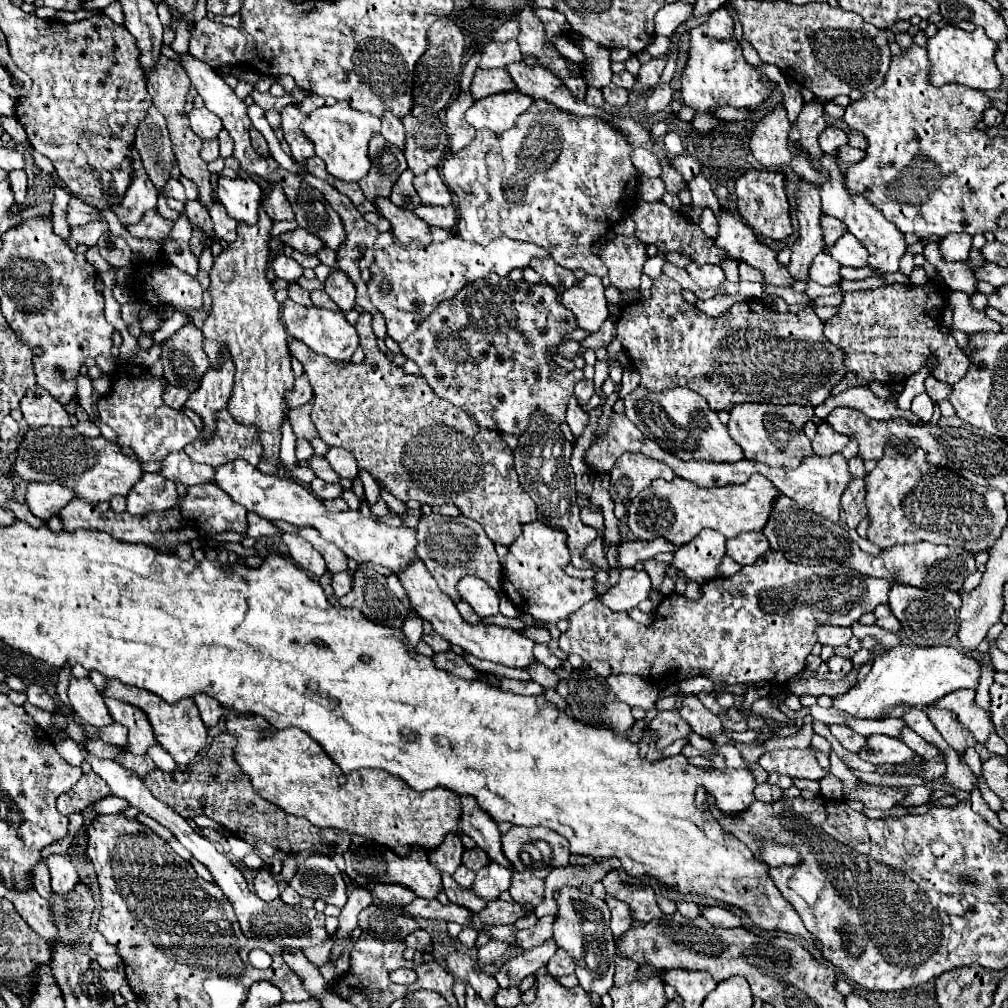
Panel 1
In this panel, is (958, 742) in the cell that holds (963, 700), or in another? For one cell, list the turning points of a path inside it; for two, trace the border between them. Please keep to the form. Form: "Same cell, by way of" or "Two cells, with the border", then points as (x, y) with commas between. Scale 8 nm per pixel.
Two cells, with the border (932, 705), (935, 708), (950, 710), (978, 743)

